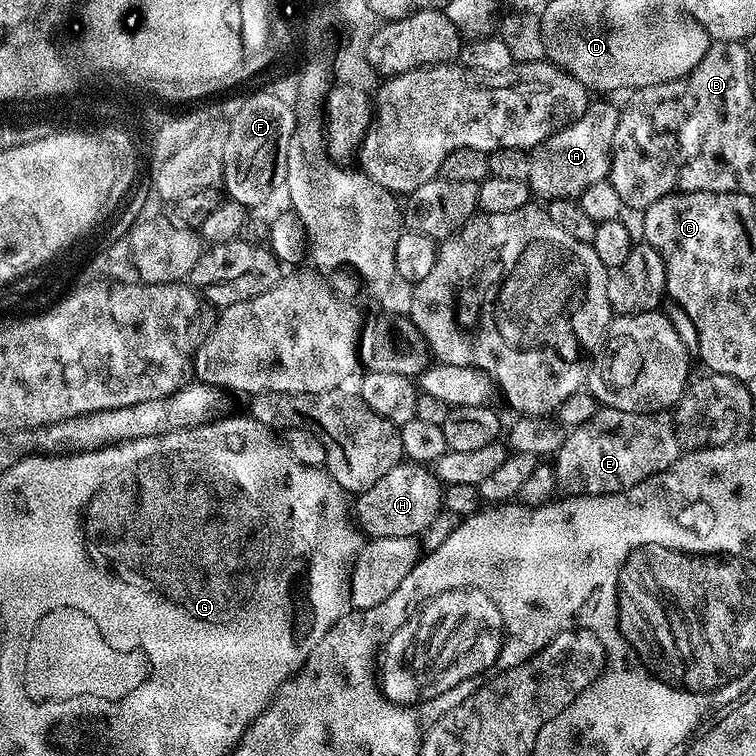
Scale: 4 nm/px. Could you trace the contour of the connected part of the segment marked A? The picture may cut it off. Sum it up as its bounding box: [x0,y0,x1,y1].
[527,99,621,201]

